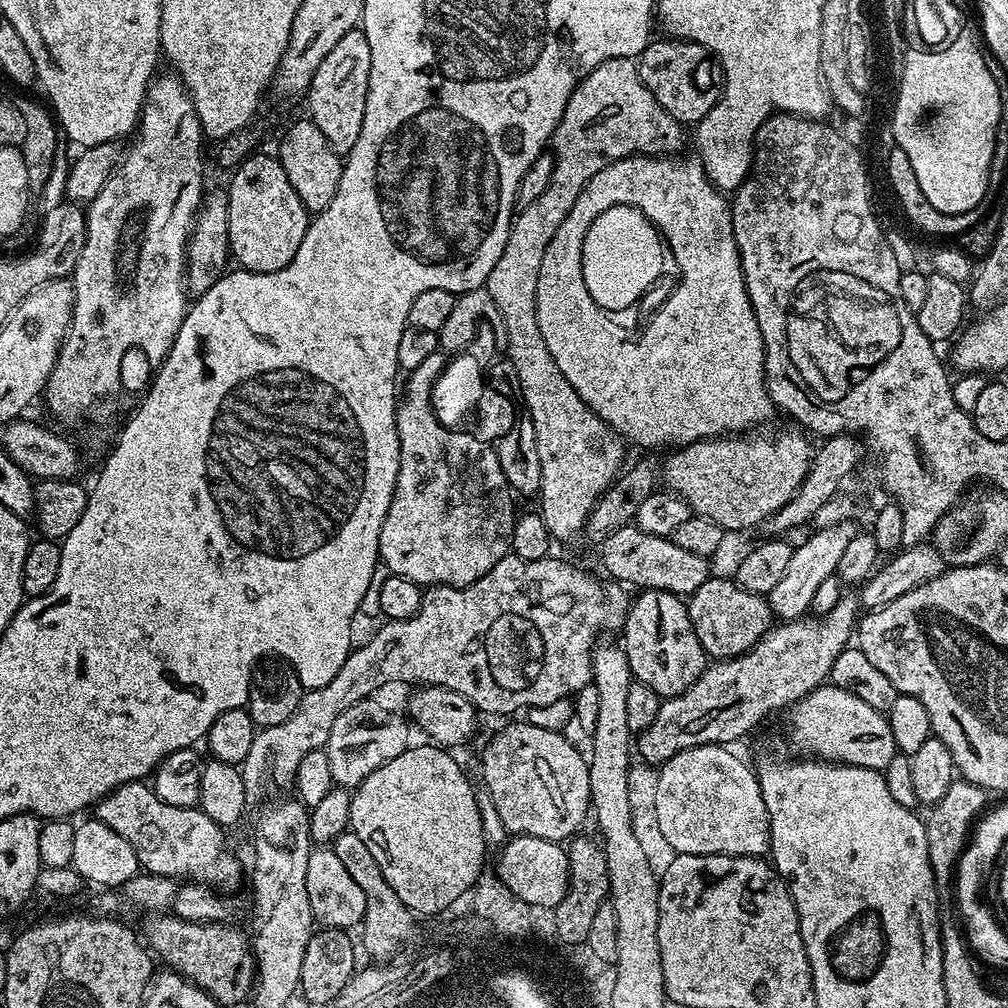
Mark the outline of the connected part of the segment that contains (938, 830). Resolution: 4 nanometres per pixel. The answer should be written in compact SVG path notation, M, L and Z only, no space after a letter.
M956 778L953 779L950 790L946 790L946 794L942 794L942 798L936 804L931 805L929 812L932 813L926 816L924 829L926 830L926 846L928 847L930 866L936 879L937 893L944 894L947 888L949 891L953 887L954 869L964 851L974 821L985 811L984 803L987 800L990 800L990 796L983 788L971 784L969 780Z

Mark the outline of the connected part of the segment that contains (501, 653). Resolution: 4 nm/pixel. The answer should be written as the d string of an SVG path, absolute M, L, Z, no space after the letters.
M509 554L502 557L486 574L482 574L482 578L478 578L478 582L468 584L464 588L455 588L449 584L433 584L425 587L423 589L424 597L418 606L418 614L414 614L414 618L381 623L381 628L361 648L360 645L353 647L352 651L348 653L346 662L342 662L342 670L338 670L338 674L334 674L334 678L330 678L330 682L326 682L326 686L318 686L305 691L303 698L300 699L298 706L294 709L294 714L290 714L290 718L286 718L286 722L282 722L278 726L261 728L257 731L254 742L250 742L250 754L246 754L240 768L249 801L256 802L256 800L262 799L267 792L274 791L275 788L291 789L296 782L298 762L302 762L302 758L306 758L306 754L310 754L310 750L318 750L328 745L330 726L334 726L338 714L342 714L342 710L350 710L350 706L354 706L359 700L364 700L368 696L375 696L385 686L400 686L396 684L442 686L446 690L454 690L465 696L481 713L516 712L519 708L527 710L532 707L546 707L550 703L575 697L576 693L583 687L592 683L592 654L601 639L601 637L599 638L600 632L612 632L615 628L616 631L623 629L624 620L628 616L630 607L630 596L624 593L627 591L619 583L608 582L608 585L604 585L602 581L595 580L590 573L583 572L582 569L575 568L574 565L567 564L564 560L555 560L554 557L555 555L549 554L543 556L541 560L523 560Z

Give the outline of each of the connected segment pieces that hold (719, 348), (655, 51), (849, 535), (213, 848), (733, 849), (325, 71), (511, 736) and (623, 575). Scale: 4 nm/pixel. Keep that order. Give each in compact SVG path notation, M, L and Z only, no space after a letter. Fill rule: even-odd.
M671 155L627 156L626 158L622 158L618 162L614 162L613 164L607 164L607 166L602 170L598 170L598 174L594 174L590 178L590 182L586 182L586 186L582 186L582 194L578 194L578 199L574 202L574 206L570 210L570 214L566 214L566 218L565 220L563 220L562 226L558 226L557 232L554 233L554 238L550 238L550 246L546 246L546 254L542 254L542 270L540 271L540 277L538 278L538 286L536 287L536 313L538 314L538 330L542 330L542 338L546 338L546 350L550 350L550 358L554 358L554 362L558 366L558 370L562 370L562 374L566 378L566 382L570 382L570 386L574 386L574 390L578 394L578 398L582 398L582 402L586 402L586 406L590 406L590 410L594 410L594 414L598 414L598 418L602 418L602 422L606 422L608 424L608 427L612 429L613 433L615 433L617 437L623 438L625 441L627 441L626 439L628 439L630 443L637 444L638 447L644 448L640 450L656 450L652 448L664 447L664 449L667 449L669 446L683 446L685 444L693 444L694 442L698 442L699 440L710 440L718 436L743 434L749 430L755 429L757 426L764 426L764 423L766 423L767 420L771 418L772 412L774 413L774 405L772 402L772 398L768 393L768 380L764 377L764 343L762 342L762 330L758 328L758 318L756 317L756 314L752 309L752 303L750 302L750 298L748 297L748 291L746 290L746 282L744 281L744 275L742 274L742 266L740 265L740 255L738 254L738 246L736 245L736 239L734 238L734 226L732 225L732 209L730 207L729 201L726 199L725 193L721 192L719 188L714 187L714 185L712 185L711 180L708 179L708 173L704 171L703 160L699 158L693 158L693 160L676 159L680 158L673 158ZM616 202L632 202L632 204L640 204L642 208L646 208L646 210L650 212L650 216L652 216L654 220L658 220L658 222L660 222L660 224L664 226L664 230L668 232L668 238L670 238L670 242L672 242L672 246L674 246L674 250L676 250L676 256L678 256L678 260L680 260L680 266L682 266L682 270L684 270L684 272L658 272L658 274L656 274L656 276L654 276L654 278L652 278L652 280L650 280L648 284L646 284L646 288L642 290L642 294L640 294L640 302L638 302L638 298L636 298L636 302L628 302L628 304L640 304L638 308L642 308L642 302L646 302L646 318L654 318L656 314L658 314L658 318L660 318L660 316L664 314L664 312L660 310L660 302L664 302L666 298L668 298L668 302L672 302L672 304L670 304L668 308L680 308L680 310L674 310L674 312L672 312L672 316L670 316L670 322L668 322L666 330L660 330L660 332L658 332L658 340L656 340L656 336L654 336L654 338L650 338L650 344L648 344L648 348L650 348L650 350L648 350L648 352L650 352L650 354L648 354L648 362L642 362L642 364L638 364L638 366L624 366L624 364L620 366L620 362L616 362L616 364L614 364L614 362L602 362L602 364L604 364L604 368L600 368L600 370L598 370L598 368L592 368L592 366L588 366L590 362L572 362L572 352L568 354L568 346L566 346L566 342L564 342L566 338L562 338L562 334L560 334L560 324L558 324L558 314L560 314L560 312L556 310L556 308L558 308L558 298L556 298L556 296L558 296L558 294L556 294L558 290L554 288L554 284L558 284L558 278L560 278L560 276L558 276L558 272L566 272L566 268L568 268L570 264L574 264L574 262L578 260L578 252L580 252L580 240L582 240L582 236L584 236L584 230L586 230L588 222L592 220L592 216L594 216L594 214L598 214L600 210L604 210L606 206L610 206L610 204L616 204ZM724 272L726 272L726 274L730 276L730 282L732 282L734 290L724 290L724 282L714 282L714 280L718 280L718 278L722 280L722 276L726 276Z
M653 39L641 50L638 57L640 77L646 90L650 90L654 98L658 98L658 106L662 106L666 114L679 120L681 125L696 126L702 118L706 118L706 114L710 114L710 110L716 105L721 92L724 91L724 72L720 69L720 63L716 61L716 57L708 51L706 46L694 44L691 40L663 39Z
M849 522L817 529L813 531L814 534L809 540L802 541L800 545L797 543L793 547L790 566L786 566L786 574L778 578L778 586L774 586L774 590L770 590L766 597L772 608L772 615L777 621L799 620L809 615L818 586L822 586L826 578L834 575L838 558L842 558L842 550L846 550L850 540L858 535L858 528L854 525L855 523Z
M131 780L128 784L118 786L108 792L94 806L95 819L102 821L110 830L122 834L126 842L130 842L130 850L136 852L141 869L153 876L166 876L177 882L203 884L220 894L229 894L240 884L240 860L228 849L224 841L225 829L215 824L199 806L195 808L179 808L170 806L170 802L162 802L147 783Z
M718 744L691 747L680 751L661 765L655 788L655 812L658 825L677 855L765 857L771 851L769 811L762 798L757 773L729 747Z
M359 27L350 29L346 34L342 34L342 39L335 44L334 50L322 58L322 66L314 70L314 78L310 82L306 93L308 100L308 112L312 124L326 134L332 149L341 158L347 157L350 150L354 150L354 142L362 134L362 118L366 118L366 94L370 86L370 42L366 42L366 34Z
M527 722L508 724L488 745L480 756L483 787L494 800L494 810L502 818L502 826L512 836L533 836L543 840L567 841L581 831L584 819L589 819L592 807L590 774L585 753L580 753L566 738L563 731L542 729Z
M635 526L614 530L614 534L598 545L598 552L600 564L612 575L609 576L612 580L624 586L633 584L636 590L662 590L687 598L710 578L709 561L705 557L690 554L690 550L682 550L682 546L667 536L646 534Z

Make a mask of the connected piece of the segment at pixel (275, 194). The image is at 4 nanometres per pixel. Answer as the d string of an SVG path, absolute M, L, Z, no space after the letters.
M275 155L246 157L231 173L232 181L226 184L228 194L228 251L246 272L277 272L298 254L302 238L310 223L308 208L294 194L286 170L282 170Z

